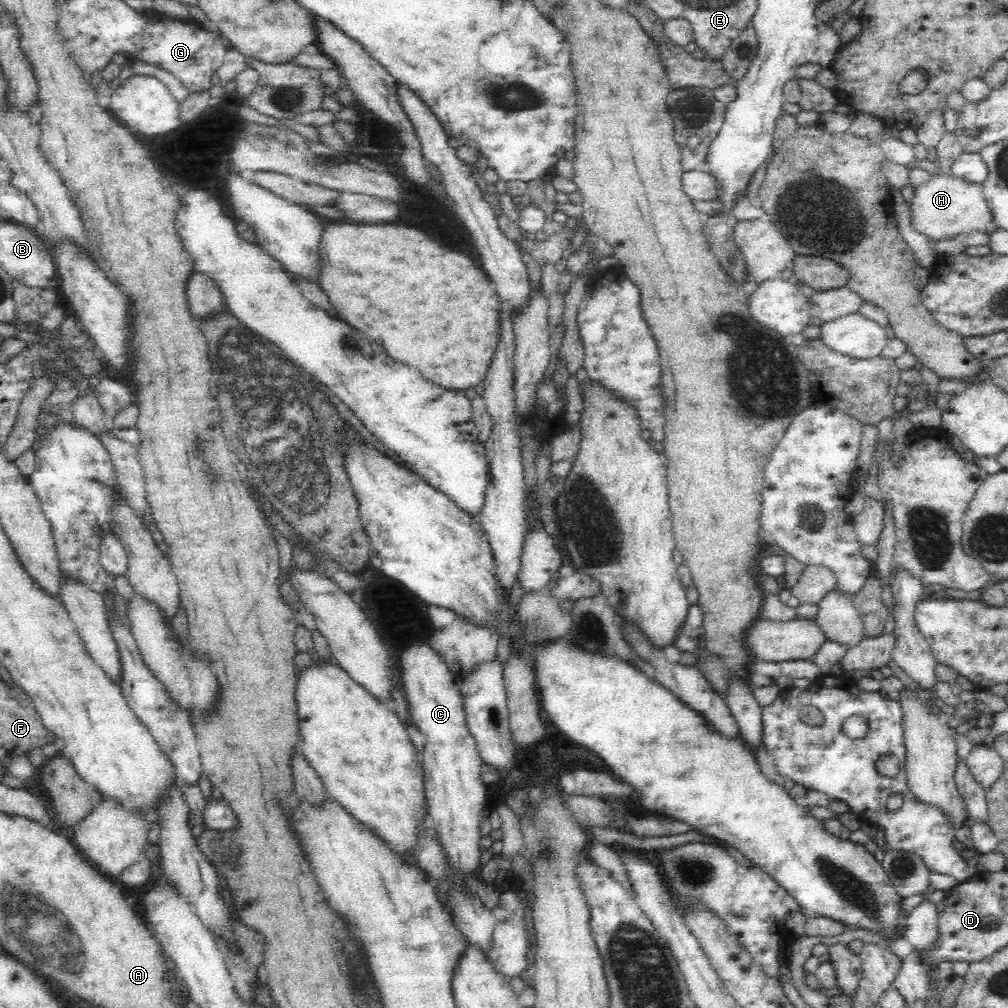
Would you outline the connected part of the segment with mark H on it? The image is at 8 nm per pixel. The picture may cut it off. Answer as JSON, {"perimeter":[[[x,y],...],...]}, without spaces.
{"perimeter":[[[933,174],[926,182],[914,188],[910,200],[910,224],[916,232],[922,232],[930,240],[950,238],[964,231],[994,228],[993,218],[983,195],[982,184],[967,182],[951,174]]]}

